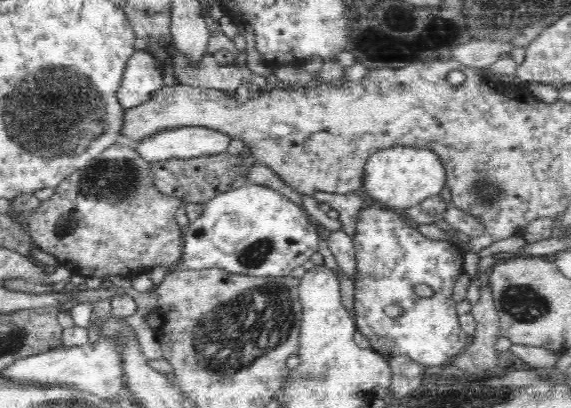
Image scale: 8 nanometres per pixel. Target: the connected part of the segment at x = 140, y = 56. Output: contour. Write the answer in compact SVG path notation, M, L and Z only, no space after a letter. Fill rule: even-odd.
M135 51L130 61L127 62L116 97L119 104L123 108L128 109L149 101L153 94L161 88L163 88L163 64L147 51Z

